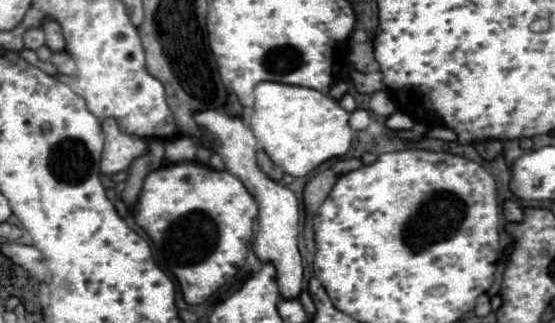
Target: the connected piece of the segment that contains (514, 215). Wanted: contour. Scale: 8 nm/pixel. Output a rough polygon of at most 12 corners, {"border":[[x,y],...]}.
{"border":[[512,199],[502,209],[508,221],[522,221],[522,207]]}

